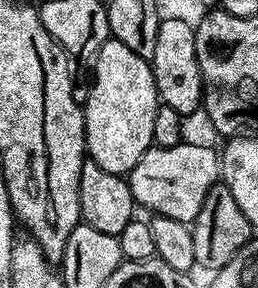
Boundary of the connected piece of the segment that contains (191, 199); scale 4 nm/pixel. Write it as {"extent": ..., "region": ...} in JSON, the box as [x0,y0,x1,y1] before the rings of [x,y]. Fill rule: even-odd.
{"extent":[126,141,222,224],"region":[[[183,141],[177,146],[153,144],[126,177],[137,207],[145,206],[153,210],[153,215],[191,224],[196,221],[198,212],[202,212],[202,204],[206,204],[210,188],[221,181],[222,158],[215,149]]]}

